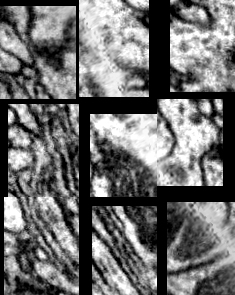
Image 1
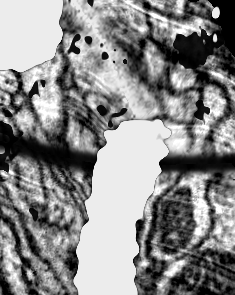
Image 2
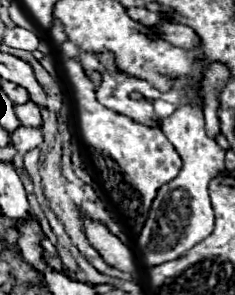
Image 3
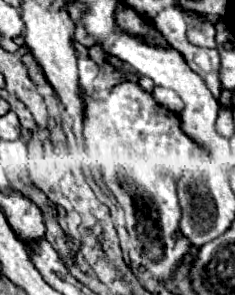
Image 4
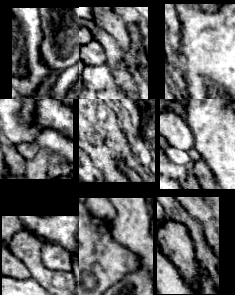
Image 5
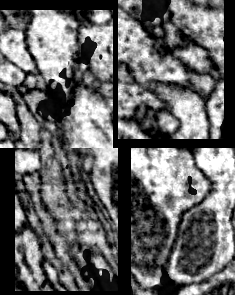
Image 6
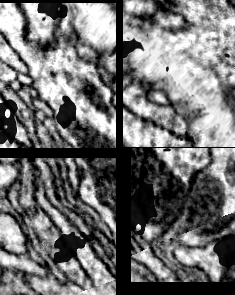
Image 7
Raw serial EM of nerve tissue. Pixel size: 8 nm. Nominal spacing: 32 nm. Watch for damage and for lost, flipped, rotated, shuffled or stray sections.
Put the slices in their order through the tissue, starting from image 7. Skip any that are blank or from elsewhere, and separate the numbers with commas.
7, 1, 3, 6, 2, 5, 4

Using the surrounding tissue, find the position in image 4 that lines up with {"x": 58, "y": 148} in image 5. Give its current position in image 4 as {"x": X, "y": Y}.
{"x": 130, "y": 56}

